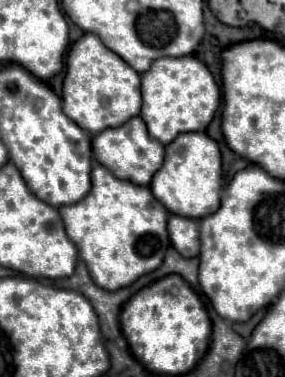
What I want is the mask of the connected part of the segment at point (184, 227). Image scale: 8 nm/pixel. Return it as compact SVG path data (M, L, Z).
M169 215L167 231L173 247L183 257L195 257L199 255L199 231L197 223L193 219L181 217L181 215Z

